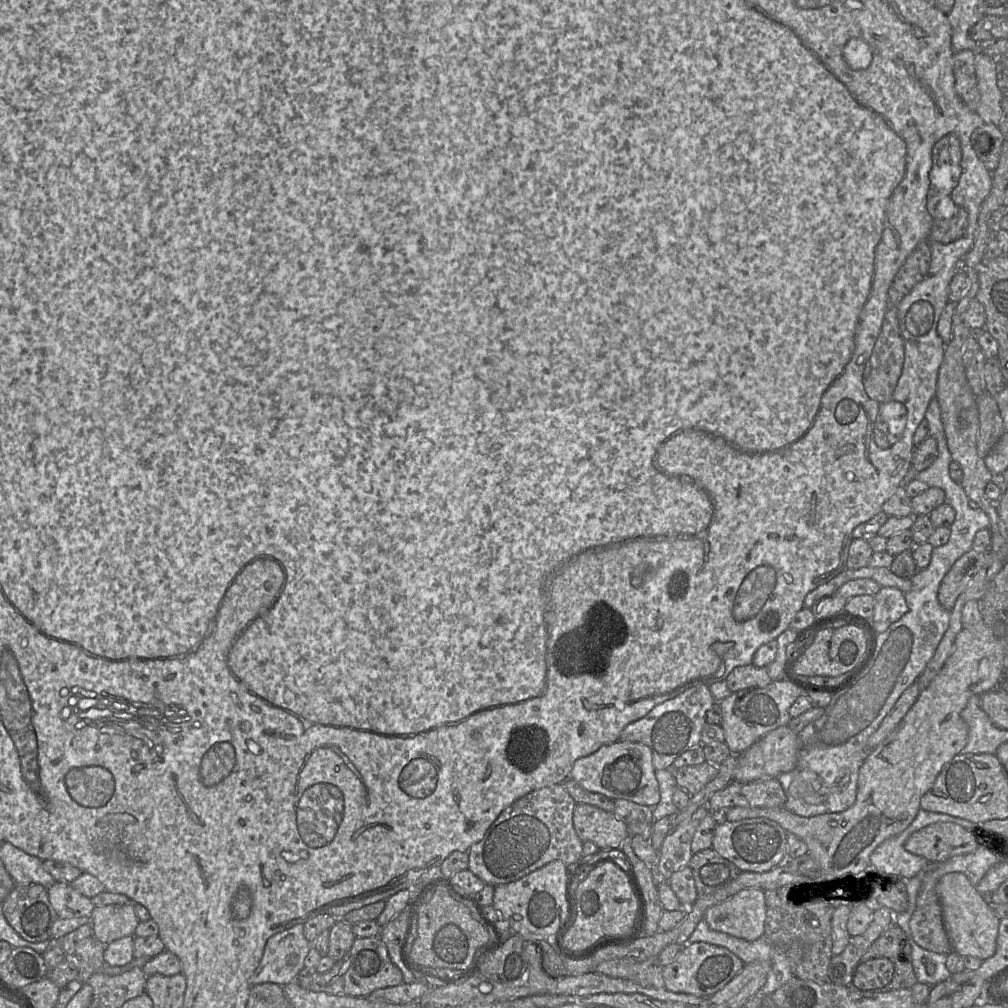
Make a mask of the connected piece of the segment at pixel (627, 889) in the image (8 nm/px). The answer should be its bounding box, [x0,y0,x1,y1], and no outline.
[563,862,639,950]

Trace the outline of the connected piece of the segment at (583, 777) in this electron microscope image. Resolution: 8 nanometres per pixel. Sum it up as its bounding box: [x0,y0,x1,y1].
[570,740,660,808]

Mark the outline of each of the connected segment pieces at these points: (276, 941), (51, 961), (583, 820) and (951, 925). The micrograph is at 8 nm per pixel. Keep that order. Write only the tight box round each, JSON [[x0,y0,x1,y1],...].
[[251,924,312,986],[42,923,105,989],[573,803,630,849],[936,872,1000,961]]

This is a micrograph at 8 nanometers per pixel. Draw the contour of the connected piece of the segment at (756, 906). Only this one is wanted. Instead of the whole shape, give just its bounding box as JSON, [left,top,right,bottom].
[704,888,765,941]

